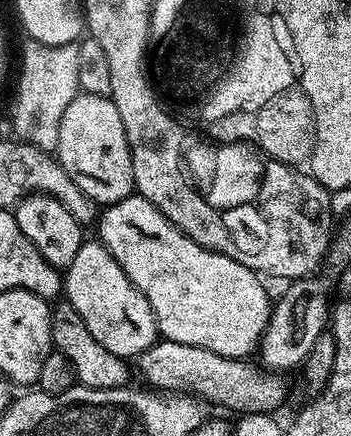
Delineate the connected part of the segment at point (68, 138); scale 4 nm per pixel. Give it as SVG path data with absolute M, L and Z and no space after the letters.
M80 92L66 106L58 126L55 159L66 170L69 180L82 194L94 198L97 206L116 204L133 195L136 183L126 130L118 118L118 105L107 96Z

